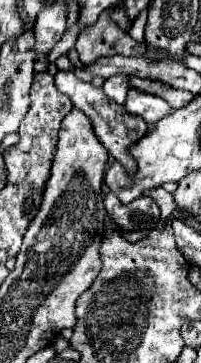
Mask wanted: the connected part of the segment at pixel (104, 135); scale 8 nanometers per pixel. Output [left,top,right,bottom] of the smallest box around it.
[55,72,149,170]

